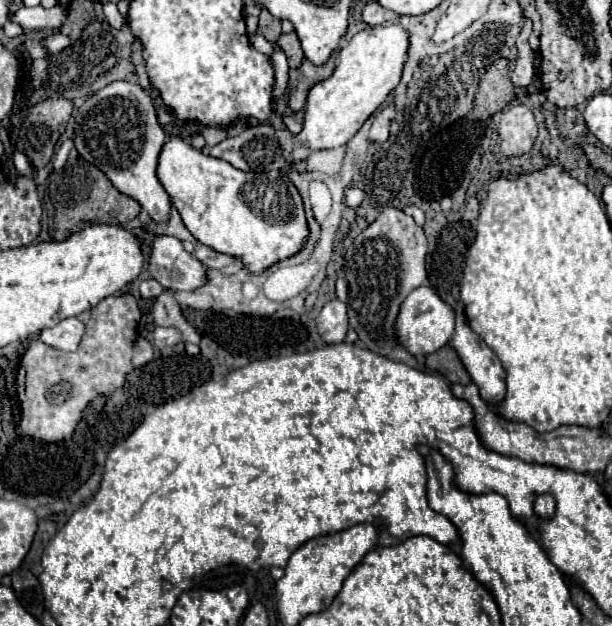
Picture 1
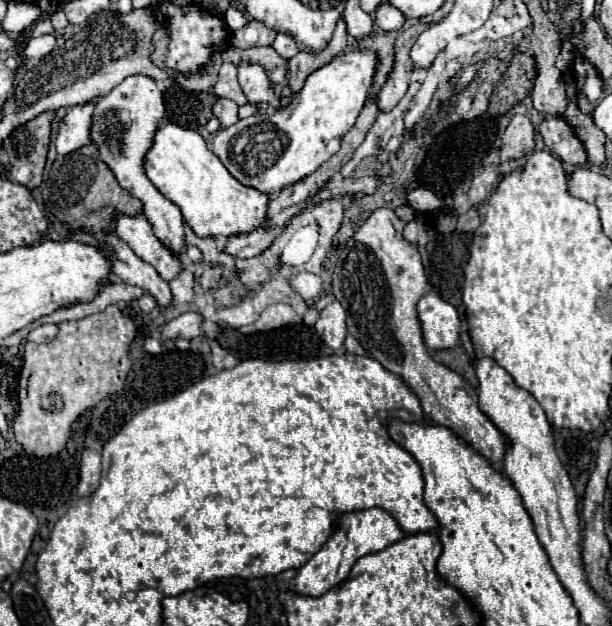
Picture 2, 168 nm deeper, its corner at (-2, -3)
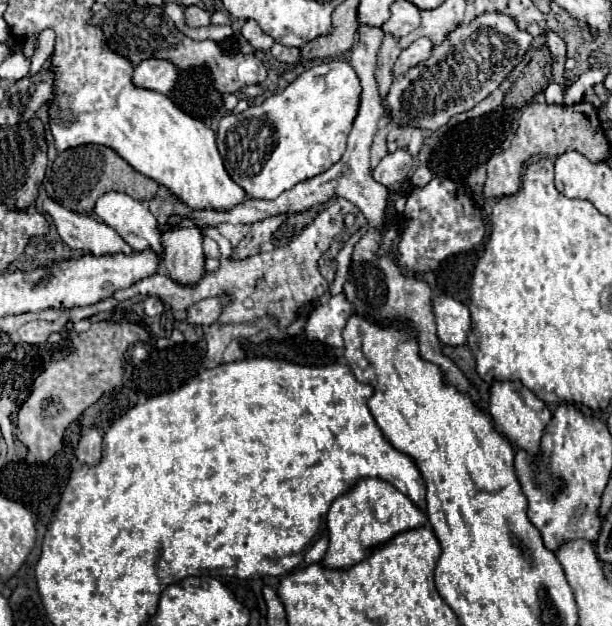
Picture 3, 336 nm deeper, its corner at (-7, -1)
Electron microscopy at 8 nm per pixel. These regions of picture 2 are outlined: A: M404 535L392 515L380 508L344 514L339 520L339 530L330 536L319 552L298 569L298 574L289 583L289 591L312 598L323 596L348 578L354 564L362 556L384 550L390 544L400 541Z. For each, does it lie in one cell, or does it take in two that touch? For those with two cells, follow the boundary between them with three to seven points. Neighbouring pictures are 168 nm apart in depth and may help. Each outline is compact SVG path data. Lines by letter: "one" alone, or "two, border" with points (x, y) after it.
A: one

